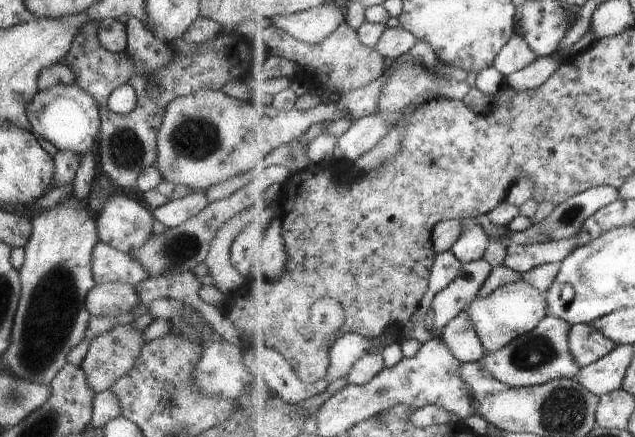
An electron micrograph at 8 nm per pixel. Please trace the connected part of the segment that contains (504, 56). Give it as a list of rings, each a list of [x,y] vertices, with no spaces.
[[[514,36],[500,51],[493,67],[508,77],[532,65],[538,58],[539,55],[529,46],[524,37]]]

